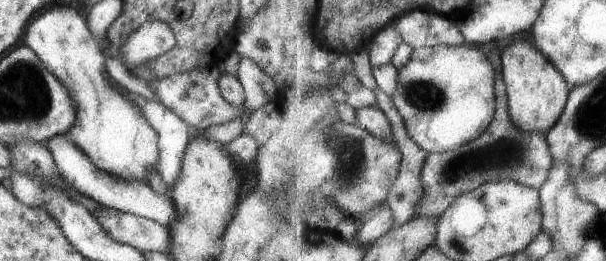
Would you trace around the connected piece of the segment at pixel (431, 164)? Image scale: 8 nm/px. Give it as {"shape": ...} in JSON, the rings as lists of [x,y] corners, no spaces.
{"shape":[[[495,43],[479,46],[487,51],[487,56],[495,70],[497,110],[495,110],[494,119],[491,121],[490,127],[486,128],[486,131],[477,140],[449,152],[428,153],[422,172],[425,198],[418,209],[416,218],[439,218],[458,199],[458,196],[474,191],[488,182],[513,181],[536,188],[540,192],[540,188],[549,178],[551,167],[554,166],[546,136],[541,133],[524,133],[511,120],[506,87],[502,78],[501,50]]]}

